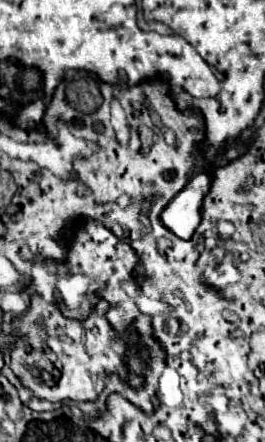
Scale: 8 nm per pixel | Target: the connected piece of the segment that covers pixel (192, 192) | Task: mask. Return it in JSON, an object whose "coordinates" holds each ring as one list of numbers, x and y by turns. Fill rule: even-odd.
{"coordinates":[[200,172,192,178,192,182,166,206,162,212,162,222,168,230,172,230,178,238,188,240,196,226,200,224,200,202,210,186,210,174]]}

